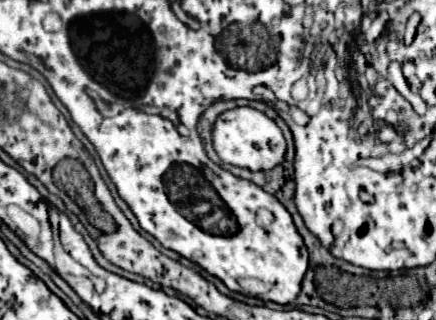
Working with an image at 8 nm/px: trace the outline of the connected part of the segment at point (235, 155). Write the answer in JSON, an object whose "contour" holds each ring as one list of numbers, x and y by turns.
{"contour":[[235,107,217,117,213,125,213,145,223,163,249,171,269,171,285,159,285,137,277,123,253,123,253,109]]}

